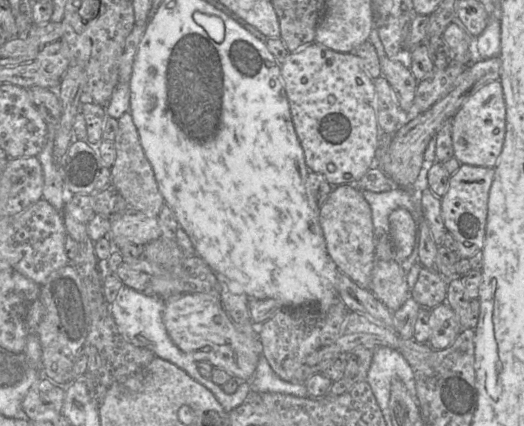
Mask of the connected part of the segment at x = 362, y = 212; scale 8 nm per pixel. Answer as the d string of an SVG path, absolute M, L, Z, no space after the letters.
M355 185L333 186L328 199L318 214L319 225L327 252L338 270L360 287L369 289L376 262L375 234L369 203Z

